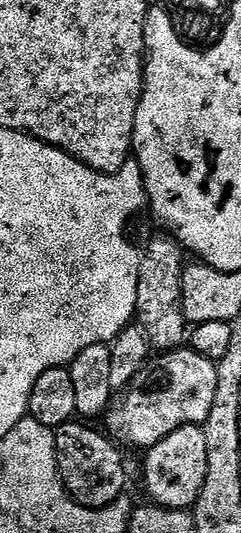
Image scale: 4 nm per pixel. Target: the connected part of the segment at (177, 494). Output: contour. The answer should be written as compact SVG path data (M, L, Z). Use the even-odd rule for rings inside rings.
M203 426L183 427L170 433L153 447L147 448L144 459L144 485L148 495L157 507L167 507L169 511L188 511L195 508L198 497L202 493L202 485L206 485L208 472L208 450L206 449L206 433Z

